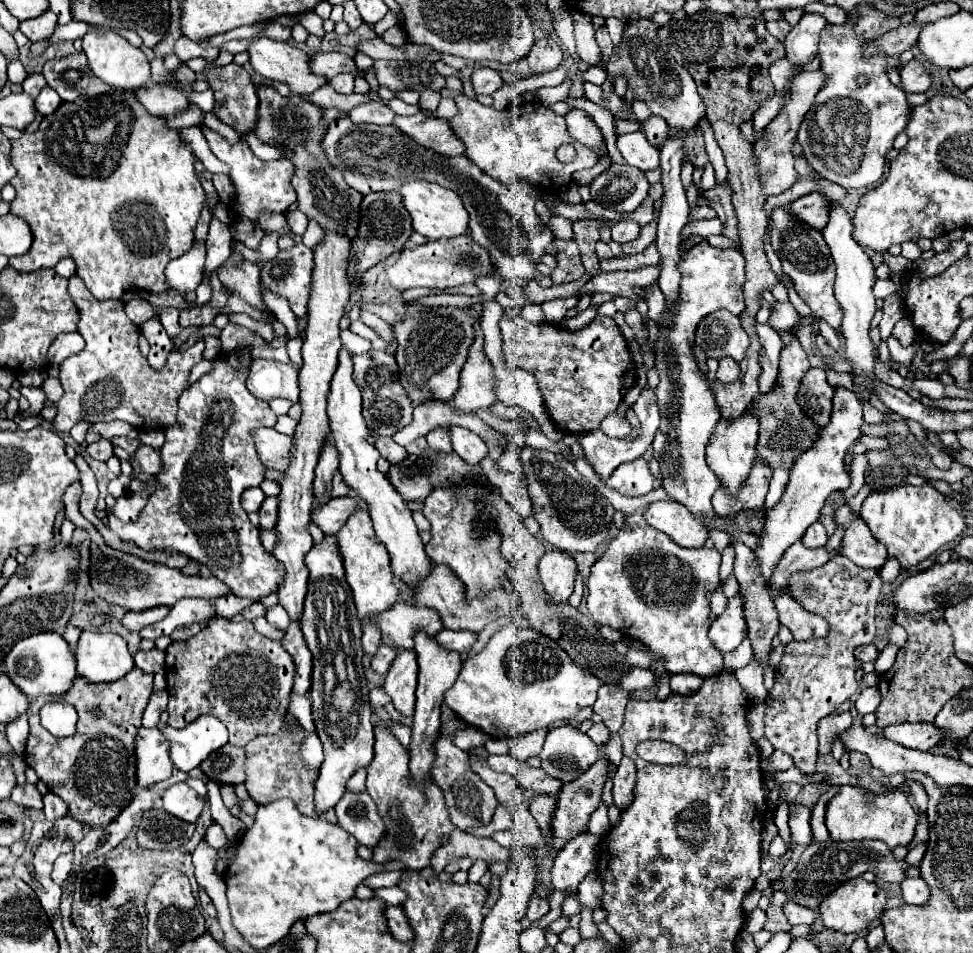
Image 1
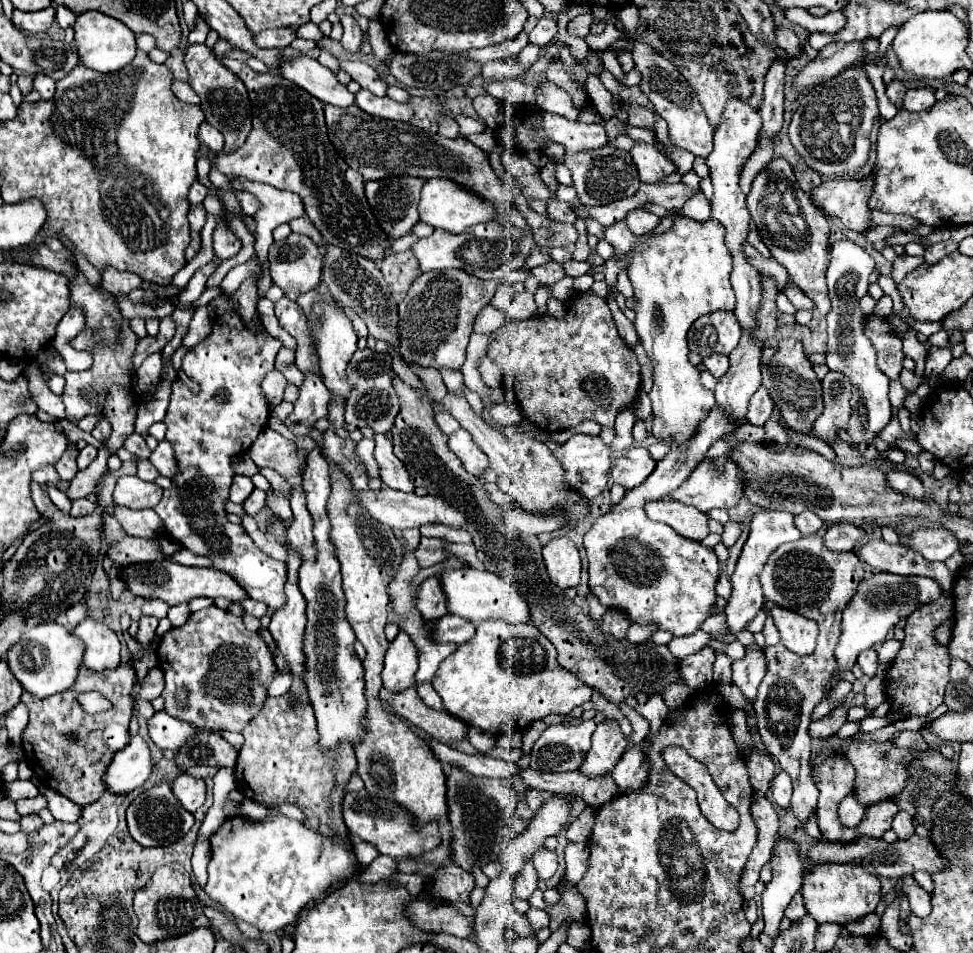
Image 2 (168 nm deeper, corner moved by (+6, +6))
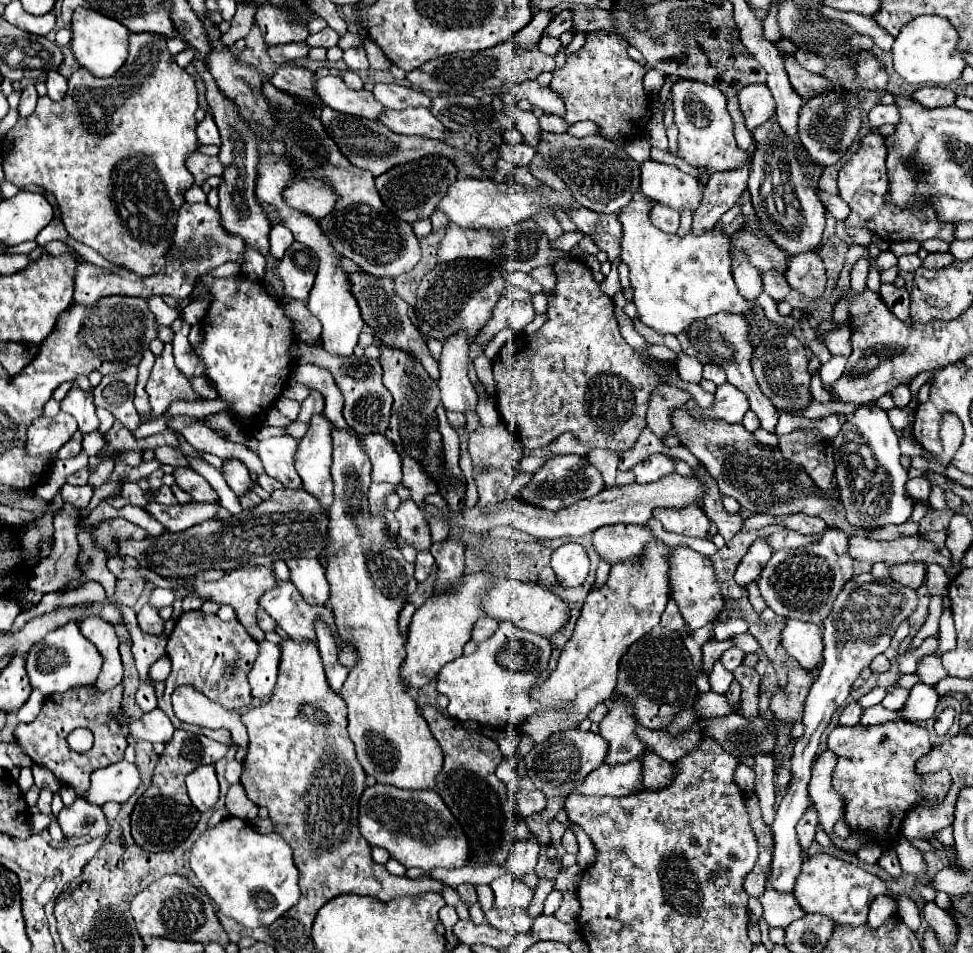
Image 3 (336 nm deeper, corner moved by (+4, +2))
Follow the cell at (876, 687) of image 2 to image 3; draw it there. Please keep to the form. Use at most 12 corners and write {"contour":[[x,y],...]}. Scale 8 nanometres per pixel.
{"contour":[[882,705],[868,707],[862,713],[860,725],[880,725],[894,721],[896,713]]}

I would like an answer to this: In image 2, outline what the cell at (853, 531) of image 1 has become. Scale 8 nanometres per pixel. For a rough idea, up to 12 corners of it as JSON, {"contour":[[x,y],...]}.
{"contour":[[868,539],[860,557],[876,571],[930,577],[950,591],[954,573],[912,549]]}

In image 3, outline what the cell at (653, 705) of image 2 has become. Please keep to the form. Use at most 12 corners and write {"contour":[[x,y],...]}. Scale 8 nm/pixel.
{"contour":[[654,751],[642,761],[642,787],[656,791],[670,785],[672,763]]}

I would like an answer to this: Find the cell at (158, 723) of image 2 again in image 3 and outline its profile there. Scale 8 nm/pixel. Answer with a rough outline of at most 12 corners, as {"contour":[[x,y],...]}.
{"contour":[[160,709],[144,713],[128,729],[138,739],[166,743],[174,725]]}

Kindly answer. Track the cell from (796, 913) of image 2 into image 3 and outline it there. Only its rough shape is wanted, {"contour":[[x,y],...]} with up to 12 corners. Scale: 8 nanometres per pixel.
{"contour":[[766,887],[760,897],[770,927],[788,927],[806,913],[794,895]]}

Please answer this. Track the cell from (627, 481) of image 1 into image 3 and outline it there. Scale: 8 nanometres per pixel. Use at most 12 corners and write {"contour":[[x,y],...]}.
{"contour":[[650,455],[632,467],[638,483],[652,483],[674,471],[668,455]]}

